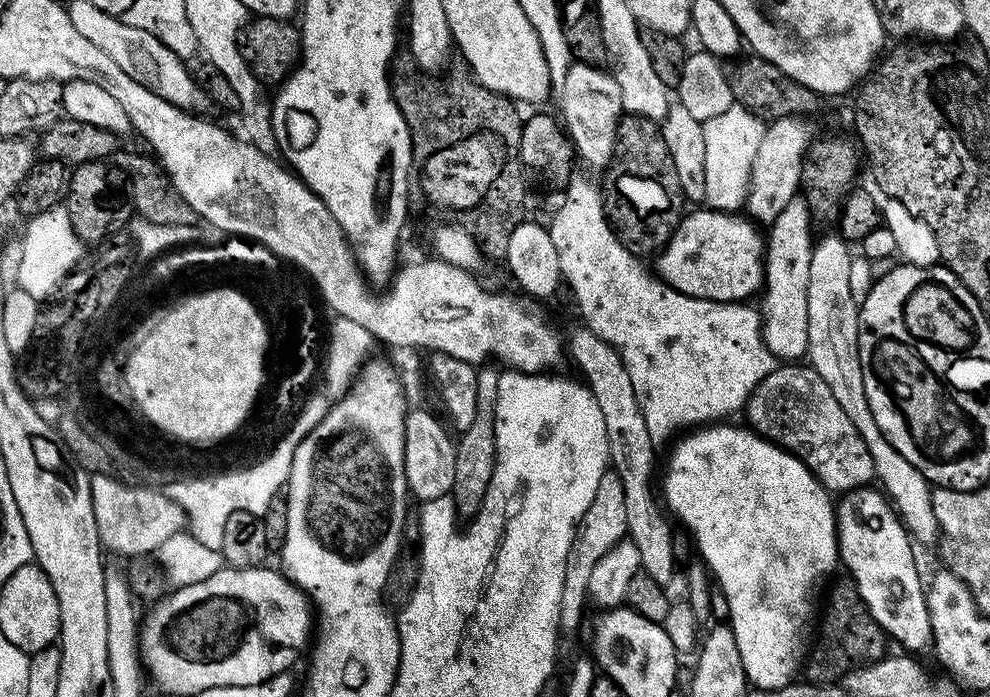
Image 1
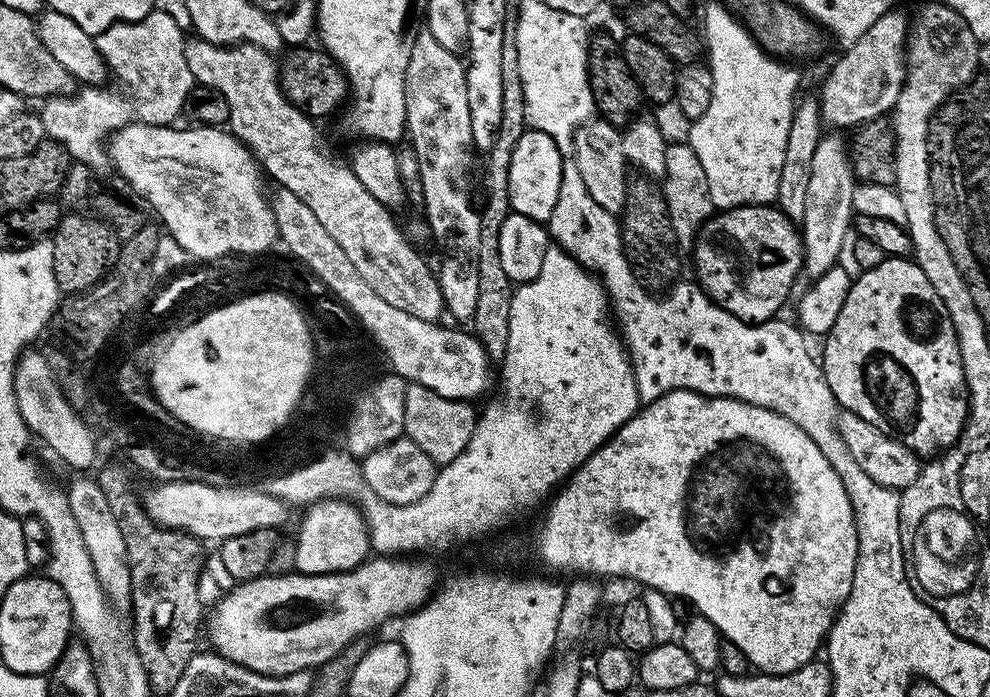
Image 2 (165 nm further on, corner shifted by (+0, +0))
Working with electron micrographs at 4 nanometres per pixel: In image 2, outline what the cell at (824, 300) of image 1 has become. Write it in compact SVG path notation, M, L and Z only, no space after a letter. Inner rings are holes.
M840 134L825 135L814 150L814 163L810 168L810 182L806 189L806 214L802 221L804 241L803 275L815 278L837 267L844 239L854 224L854 190L857 178L852 173L852 157L845 137Z

